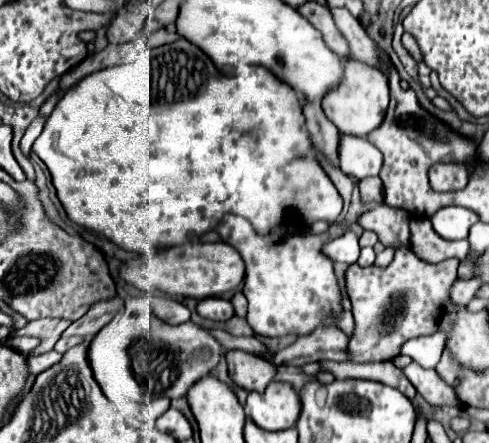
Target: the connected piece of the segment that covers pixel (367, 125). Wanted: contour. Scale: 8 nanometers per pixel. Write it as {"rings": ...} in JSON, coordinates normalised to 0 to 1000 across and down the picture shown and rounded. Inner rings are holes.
{"rings":[[[708,133],[703,187],[695,187],[695,196],[679,201],[658,223],[658,246],[671,260],[671,269],[691,287],[691,296],[699,305],[753,309],[765,291],[773,291],[781,282],[793,233],[798,233],[793,174],[777,169],[777,160],[753,151],[748,142],[736,142],[728,133]]]}

